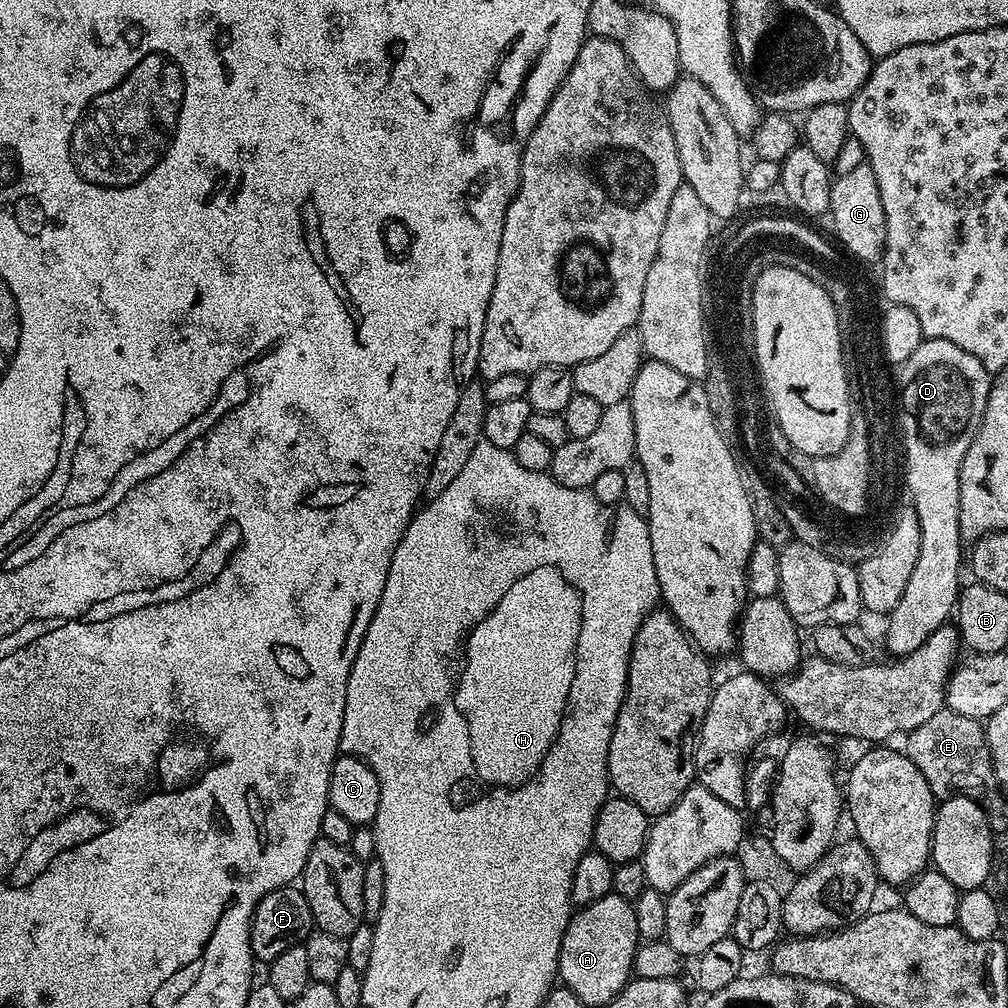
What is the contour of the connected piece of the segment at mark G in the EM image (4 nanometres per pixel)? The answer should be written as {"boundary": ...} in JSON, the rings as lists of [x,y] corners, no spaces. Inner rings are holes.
{"boundary":[[[865,162],[855,170],[849,170],[847,174],[836,176],[832,181],[832,193],[830,194],[830,217],[832,216],[832,228],[836,231],[839,247],[847,255],[855,257],[857,261],[879,261],[884,254],[886,242],[886,214],[882,210],[882,194],[878,190],[878,178],[874,178],[874,170]]]}

